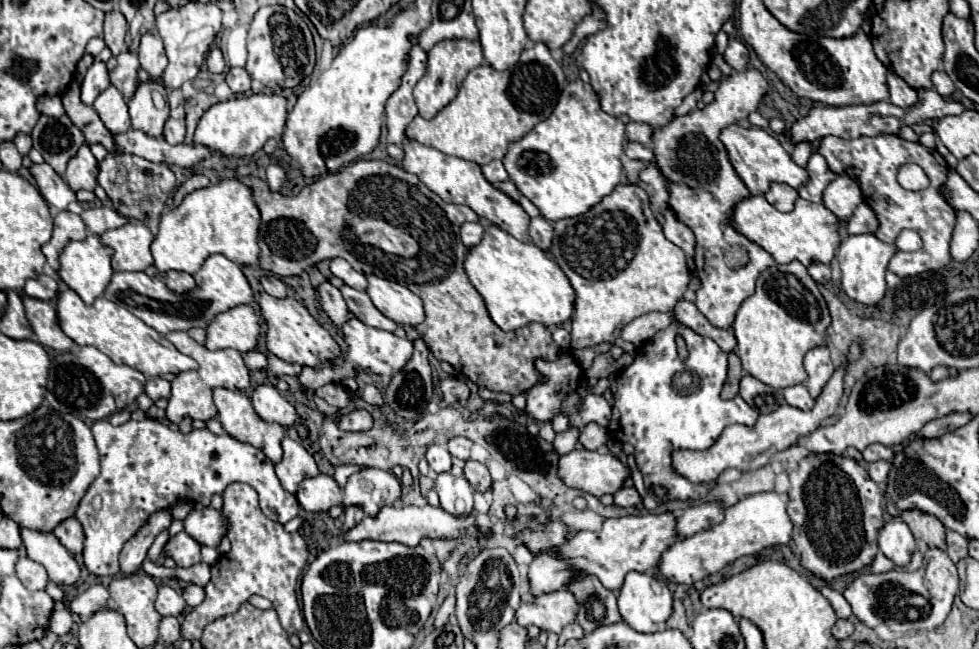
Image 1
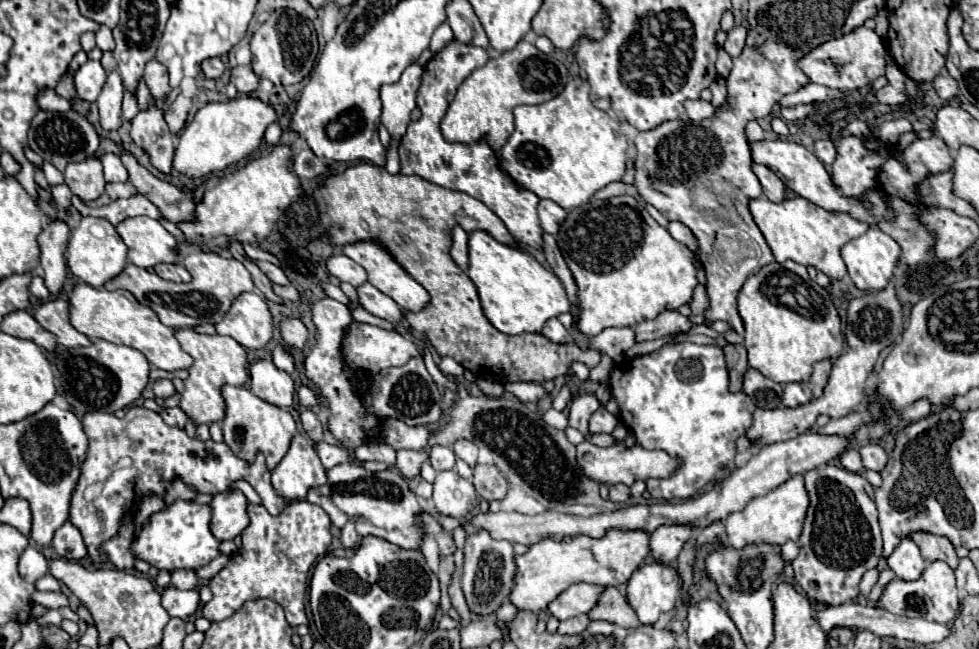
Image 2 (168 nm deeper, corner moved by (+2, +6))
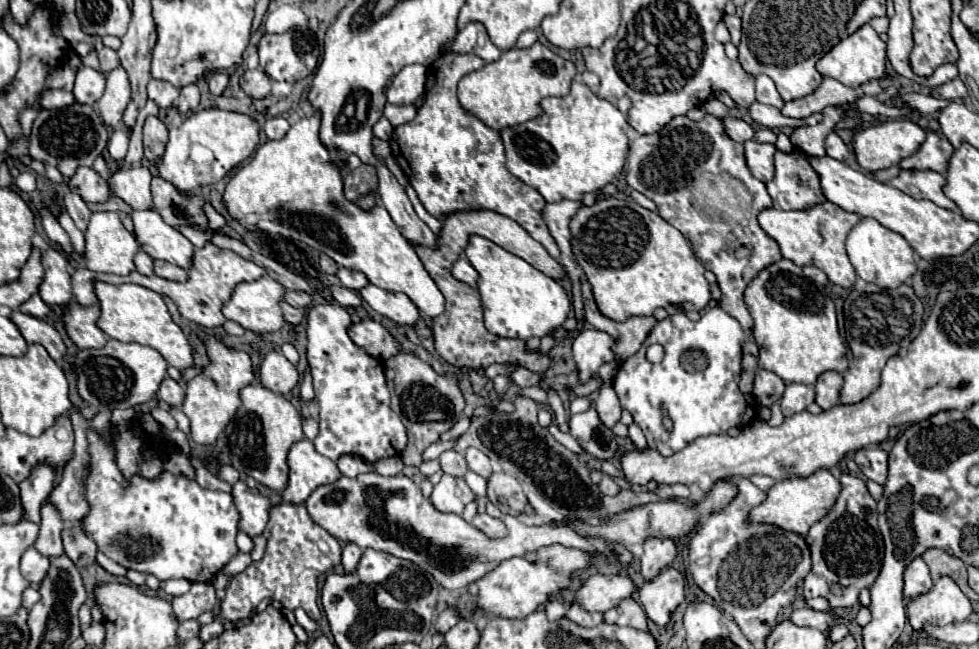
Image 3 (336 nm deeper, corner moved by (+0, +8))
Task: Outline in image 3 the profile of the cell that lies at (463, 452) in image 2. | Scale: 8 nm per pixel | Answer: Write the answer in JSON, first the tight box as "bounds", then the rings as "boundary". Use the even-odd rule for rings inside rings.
{"bounds":[466,448,492,478],"boundary":[[[468,448],[466,450],[466,462],[468,462],[468,468],[472,468],[476,474],[488,478],[492,468],[490,468],[490,460],[484,452],[480,452],[478,448]]]}

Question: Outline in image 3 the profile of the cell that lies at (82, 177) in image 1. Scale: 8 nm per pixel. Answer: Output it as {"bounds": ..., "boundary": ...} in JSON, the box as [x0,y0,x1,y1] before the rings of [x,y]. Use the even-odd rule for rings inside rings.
{"bounds":[68,168,110,202],"boundary":[[[78,168],[78,172],[68,182],[70,190],[80,194],[86,202],[106,202],[110,192],[104,178],[94,168]]]}

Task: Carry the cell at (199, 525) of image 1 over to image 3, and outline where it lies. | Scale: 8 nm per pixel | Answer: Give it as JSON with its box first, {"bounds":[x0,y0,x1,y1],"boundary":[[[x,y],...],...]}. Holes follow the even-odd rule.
{"bounds":[232,480,270,538],"boundary":[[[238,480],[232,488],[232,498],[234,506],[238,508],[240,520],[238,528],[246,532],[250,538],[262,534],[266,522],[268,522],[268,510],[270,510],[270,500],[262,496],[256,488],[248,488],[246,482]]]}

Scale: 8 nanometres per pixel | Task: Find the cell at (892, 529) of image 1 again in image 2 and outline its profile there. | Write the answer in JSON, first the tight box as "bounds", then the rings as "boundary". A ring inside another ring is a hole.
{"bounds":[888,538,926,582],"boundary":[[[904,538],[904,542],[890,554],[888,566],[894,570],[896,578],[912,582],[922,576],[926,562],[924,558],[920,558],[920,550],[912,542],[912,538]]]}

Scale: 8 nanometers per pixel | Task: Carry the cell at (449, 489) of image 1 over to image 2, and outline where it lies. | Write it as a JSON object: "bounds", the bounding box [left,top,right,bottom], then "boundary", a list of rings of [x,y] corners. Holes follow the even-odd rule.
{"bounds":[432,470,478,520],"boundary":[[[444,470],[436,474],[432,500],[440,514],[458,520],[464,520],[478,508],[478,494],[474,484],[458,476],[456,470]]]}

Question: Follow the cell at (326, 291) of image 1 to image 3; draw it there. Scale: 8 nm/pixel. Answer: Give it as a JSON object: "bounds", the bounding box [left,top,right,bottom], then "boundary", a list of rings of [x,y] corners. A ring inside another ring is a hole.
{"bounds":[306,302,406,462],"boundary":[[[334,302],[334,304],[318,304],[318,306],[312,306],[310,312],[308,312],[308,328],[306,328],[306,332],[308,332],[308,364],[310,364],[310,372],[312,372],[312,380],[314,380],[314,394],[316,394],[316,400],[318,400],[318,404],[320,404],[320,434],[318,434],[318,438],[314,440],[314,446],[316,446],[316,450],[318,450],[322,456],[326,456],[326,458],[330,458],[330,460],[338,460],[342,454],[356,454],[356,456],[362,456],[362,458],[368,460],[368,462],[376,462],[376,460],[388,458],[388,456],[398,456],[398,454],[402,452],[402,448],[406,446],[406,428],[402,426],[402,422],[398,420],[398,416],[390,410],[390,392],[388,392],[388,388],[386,388],[386,378],[384,378],[382,362],[376,360],[376,358],[372,358],[372,356],[368,356],[362,348],[358,348],[358,346],[350,340],[350,336],[348,336],[350,324],[352,324],[350,314],[346,312],[346,308],[342,308],[342,306],[336,304],[336,302]]]}

